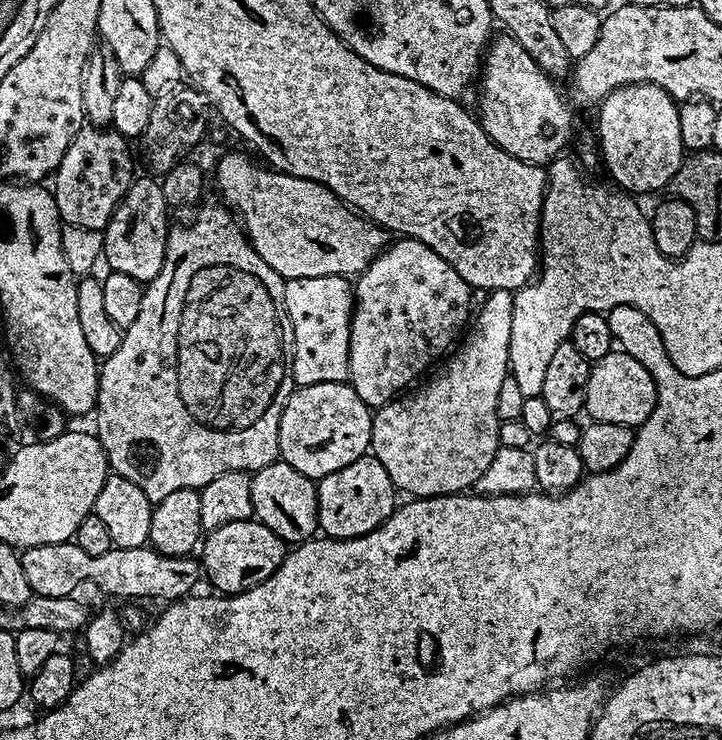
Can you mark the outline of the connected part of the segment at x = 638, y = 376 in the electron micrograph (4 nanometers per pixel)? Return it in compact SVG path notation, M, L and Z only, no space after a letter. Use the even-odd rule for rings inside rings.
M613 350L606 354L606 358L595 361L590 370L590 382L586 382L586 402L584 412L592 420L598 422L618 422L625 424L628 428L635 429L650 414L656 405L656 383L635 358L630 358L630 354L619 350Z

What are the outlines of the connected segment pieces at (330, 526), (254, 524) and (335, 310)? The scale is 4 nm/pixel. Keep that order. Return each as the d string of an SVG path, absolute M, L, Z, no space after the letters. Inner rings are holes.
M371 454L359 456L350 466L342 466L342 470L334 470L334 474L319 477L316 493L318 494L318 522L319 531L325 537L333 540L353 540L362 534L370 534L380 524L390 518L390 514L398 507L398 489L393 484L390 474L386 474L386 466L378 462L378 458Z
M255 518L251 520L235 520L226 522L226 526L218 526L213 532L207 533L202 540L202 572L220 594L244 592L256 584L266 582L282 566L284 557L288 555L289 545L284 543L270 526L262 526Z
M343 276L285 280L284 309L292 327L293 385L305 388L322 382L347 381L353 307L354 288Z

